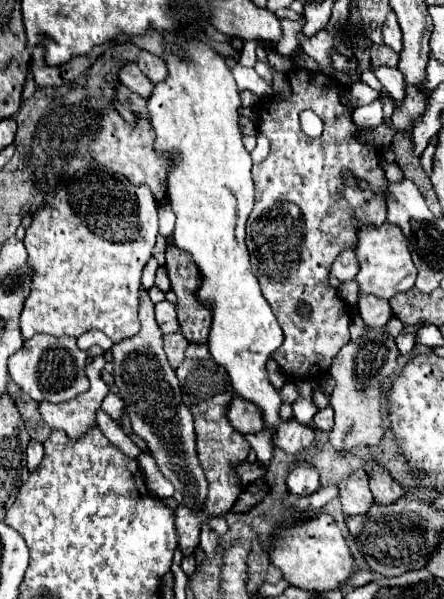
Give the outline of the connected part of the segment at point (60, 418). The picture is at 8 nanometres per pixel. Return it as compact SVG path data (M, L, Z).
M102 356L94 358L94 362L88 364L88 378L90 378L88 392L60 404L40 402L42 420L56 430L68 432L70 438L80 438L88 428L92 428L96 424L94 420L96 410L100 408L104 396L110 392L106 382L102 380L104 364L106 360Z

